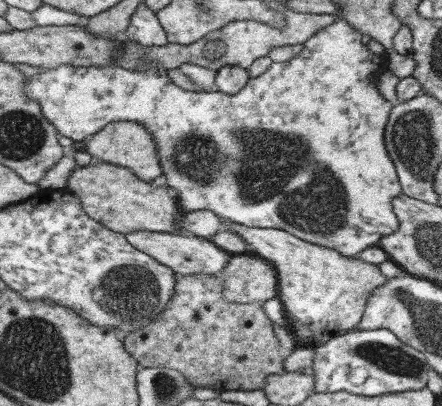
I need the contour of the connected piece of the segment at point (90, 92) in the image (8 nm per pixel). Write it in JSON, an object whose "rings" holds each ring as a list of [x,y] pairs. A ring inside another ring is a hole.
{"rings":[[[336,18],[334,23],[316,30],[310,38],[307,38],[298,54],[295,54],[288,61],[271,62],[260,76],[249,78],[246,85],[236,94],[222,94],[214,89],[210,92],[182,90],[170,81],[167,70],[161,67],[160,63],[154,61],[148,61],[143,69],[135,71],[118,65],[74,67],[61,64],[56,68],[40,71],[35,77],[28,77],[22,92],[24,92],[24,98],[38,102],[42,116],[54,126],[59,136],[66,136],[73,141],[85,141],[91,134],[98,132],[110,122],[120,120],[141,124],[153,138],[164,182],[166,182],[167,188],[172,190],[182,212],[209,210],[222,219],[228,218],[231,222],[249,228],[277,229],[288,232],[300,240],[324,246],[324,248],[335,250],[338,254],[350,258],[365,248],[376,246],[379,238],[392,234],[399,228],[399,222],[393,213],[391,201],[401,193],[401,186],[397,179],[395,166],[390,162],[390,158],[384,150],[384,144],[382,144],[382,132],[384,132],[392,104],[382,97],[374,85],[368,81],[370,72],[377,75],[378,72],[382,71],[382,63],[379,61],[381,56],[371,53],[366,45],[362,45],[360,34],[352,29],[346,21]],[[222,164],[236,166],[236,172],[230,172],[230,168],[222,168]]]}

